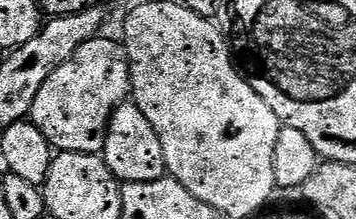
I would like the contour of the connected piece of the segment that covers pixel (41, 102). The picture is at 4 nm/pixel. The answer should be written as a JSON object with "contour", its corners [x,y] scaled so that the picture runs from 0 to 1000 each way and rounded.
{"contour":[[[275,160],[253,174],[219,210],[191,269],[160,297],[110,397],[98,434],[98,470],[81,498],[81,534],[110,598],[152,667],[183,689],[261,689],[275,676],[278,648],[295,621],[295,594],[306,584],[306,548],[320,498],[343,475],[354,434],[365,420],[362,379],[362,256],[351,242],[351,210],[337,183],[315,187],[298,160]]]}

